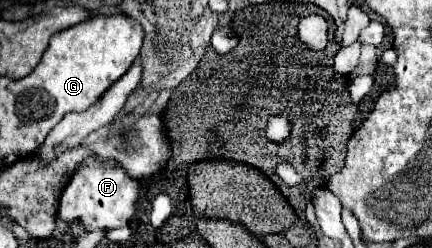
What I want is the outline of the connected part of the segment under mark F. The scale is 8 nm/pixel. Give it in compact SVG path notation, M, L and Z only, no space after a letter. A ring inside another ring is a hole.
M87 157L71 175L69 183L61 193L59 217L67 223L75 219L83 221L89 231L95 229L115 229L131 221L137 211L139 183L131 181L131 175L117 161L101 161L99 157Z

